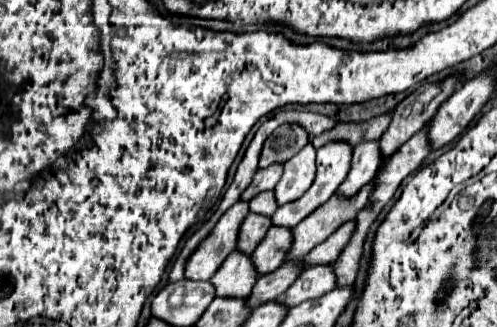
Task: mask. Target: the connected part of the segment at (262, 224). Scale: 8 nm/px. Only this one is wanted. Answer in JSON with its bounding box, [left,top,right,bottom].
[238,213,272,253]

